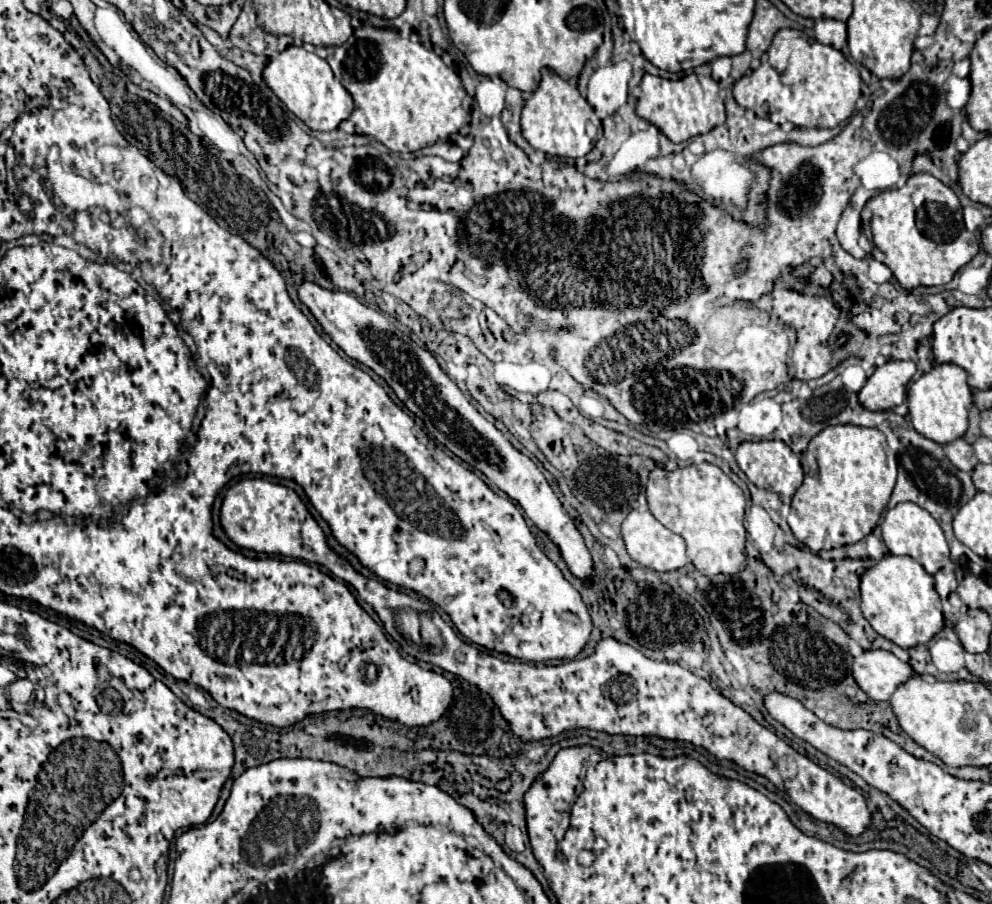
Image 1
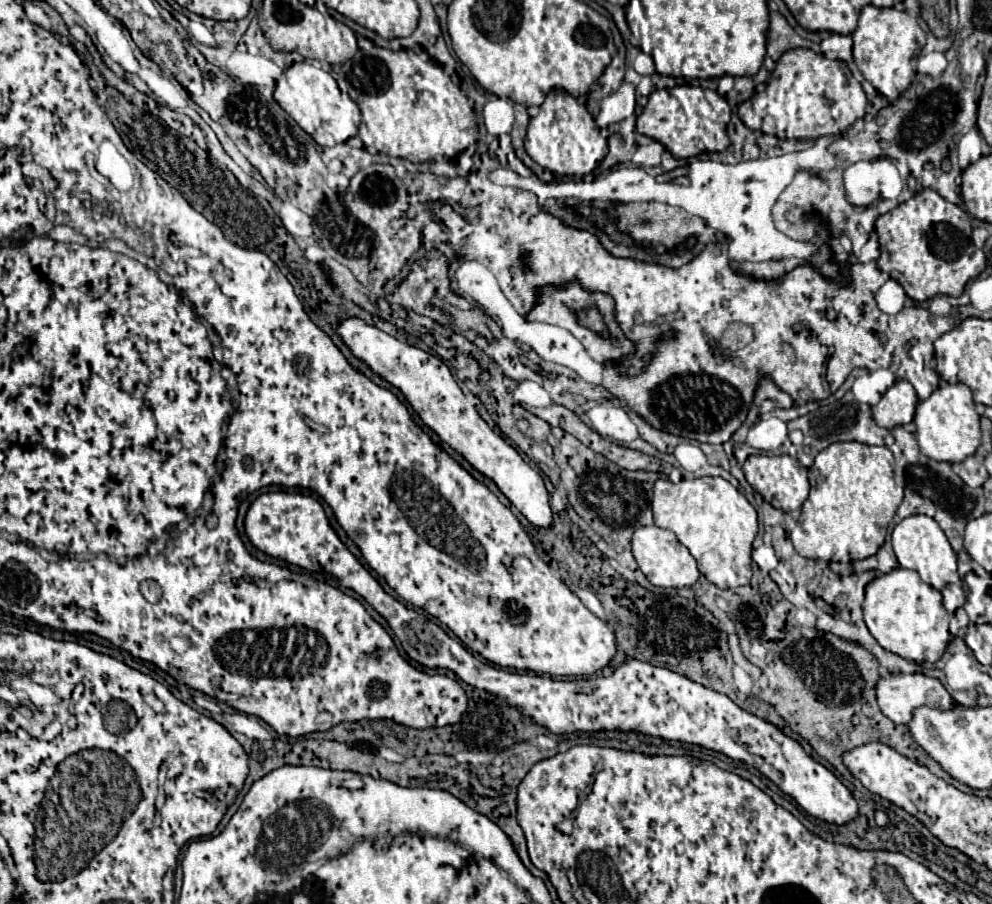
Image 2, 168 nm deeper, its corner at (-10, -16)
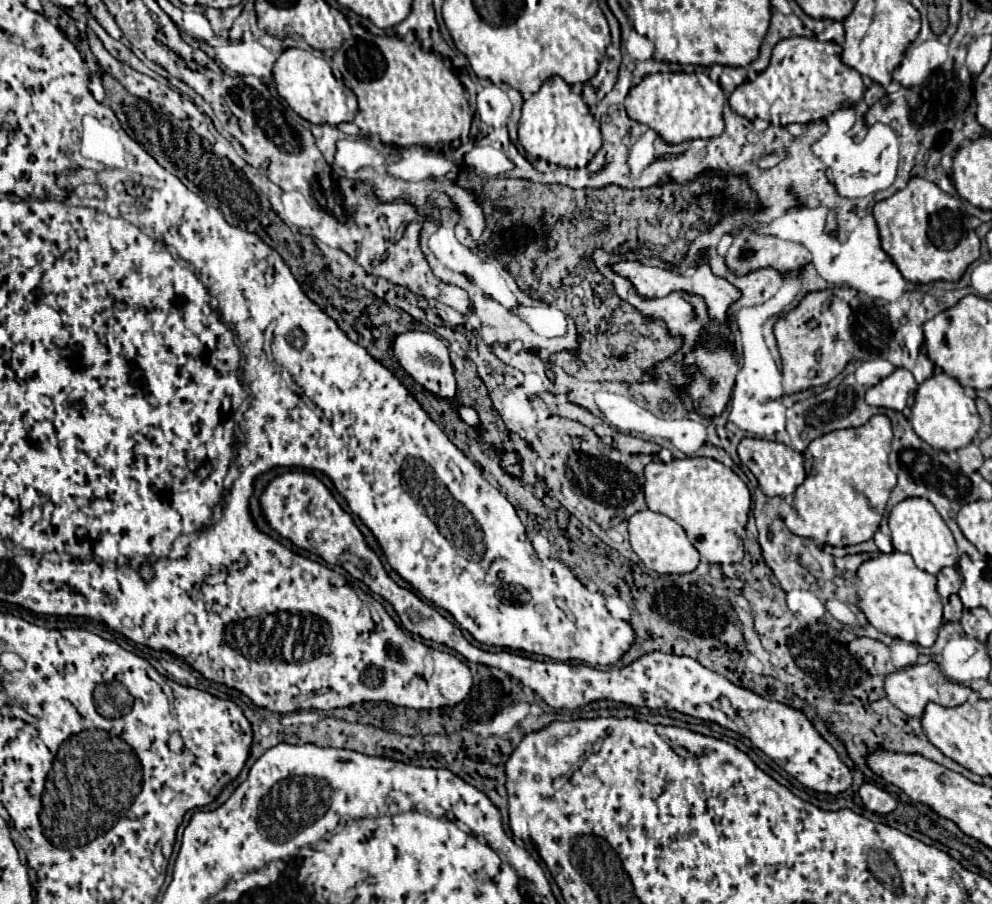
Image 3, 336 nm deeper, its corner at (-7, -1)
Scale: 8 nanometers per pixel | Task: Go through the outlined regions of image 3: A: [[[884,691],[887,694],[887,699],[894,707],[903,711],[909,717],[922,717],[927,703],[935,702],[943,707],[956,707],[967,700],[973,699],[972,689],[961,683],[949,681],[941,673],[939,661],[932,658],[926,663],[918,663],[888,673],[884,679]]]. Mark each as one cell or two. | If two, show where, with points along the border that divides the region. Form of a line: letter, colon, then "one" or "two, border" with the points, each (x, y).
A: one

